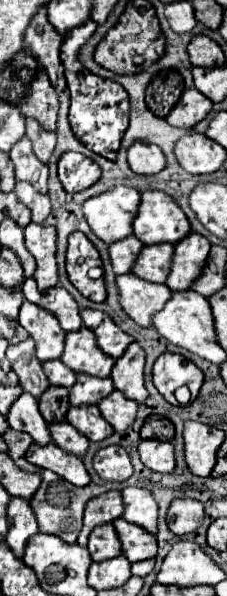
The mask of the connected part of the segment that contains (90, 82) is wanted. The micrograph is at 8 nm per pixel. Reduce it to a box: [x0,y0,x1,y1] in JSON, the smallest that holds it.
[61,20,129,160]

